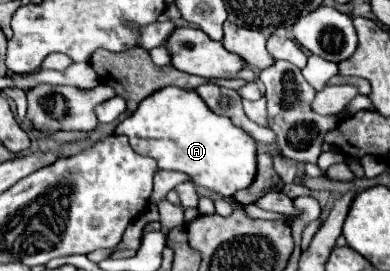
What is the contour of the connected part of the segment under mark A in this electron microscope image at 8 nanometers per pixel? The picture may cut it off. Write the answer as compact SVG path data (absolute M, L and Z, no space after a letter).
M162 88L142 100L136 112L116 126L114 134L126 136L136 154L154 158L162 170L184 172L194 184L222 196L234 196L256 178L256 140L208 110L194 92L182 88Z

